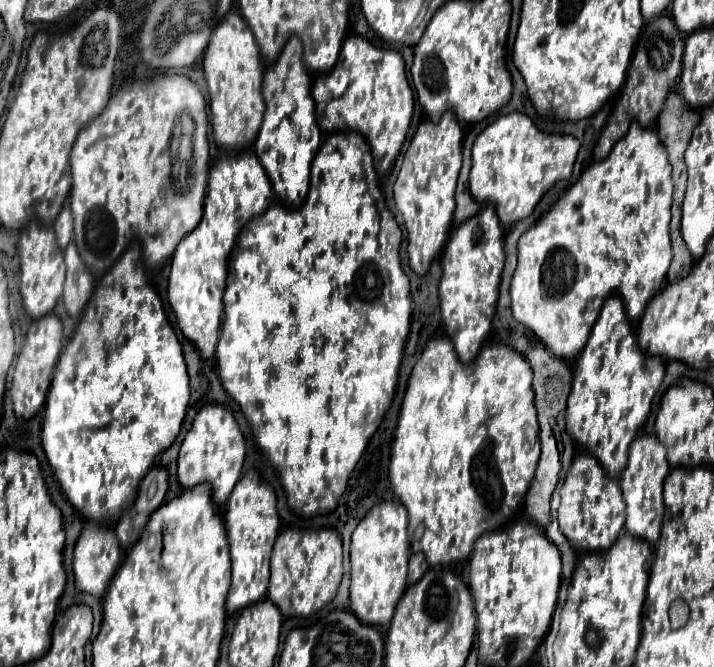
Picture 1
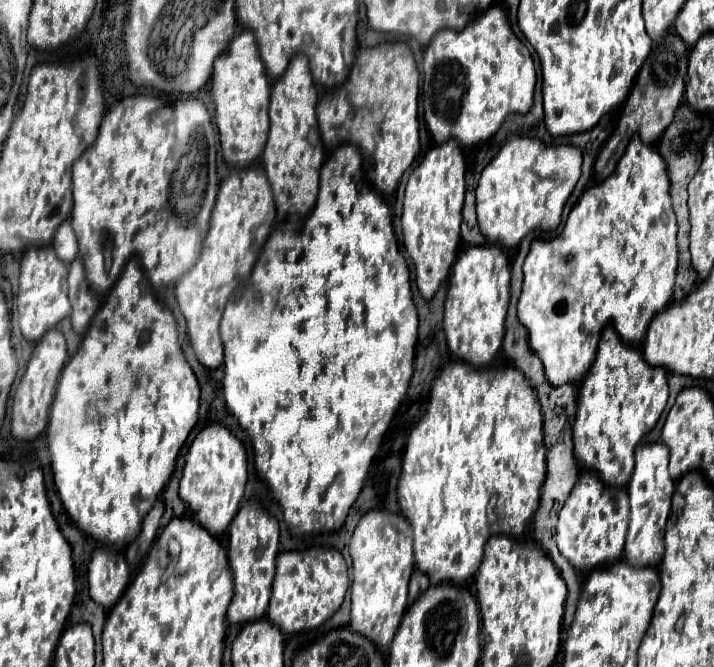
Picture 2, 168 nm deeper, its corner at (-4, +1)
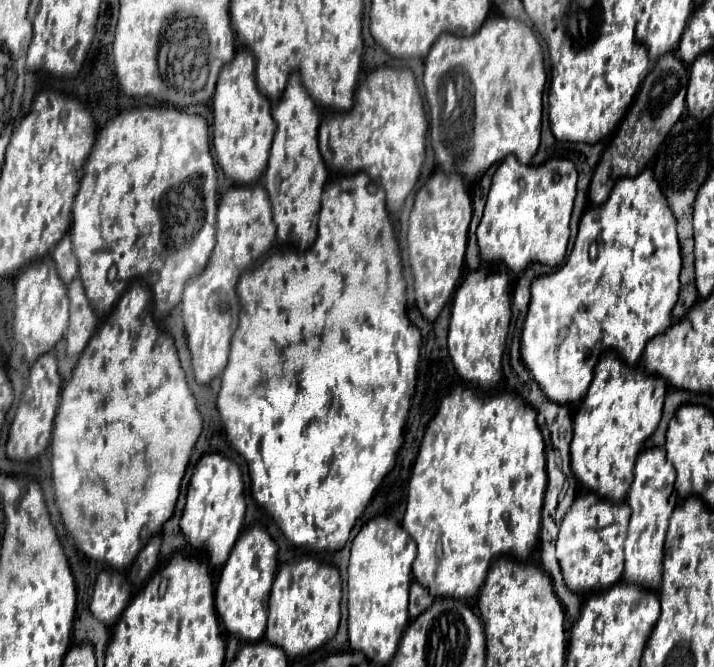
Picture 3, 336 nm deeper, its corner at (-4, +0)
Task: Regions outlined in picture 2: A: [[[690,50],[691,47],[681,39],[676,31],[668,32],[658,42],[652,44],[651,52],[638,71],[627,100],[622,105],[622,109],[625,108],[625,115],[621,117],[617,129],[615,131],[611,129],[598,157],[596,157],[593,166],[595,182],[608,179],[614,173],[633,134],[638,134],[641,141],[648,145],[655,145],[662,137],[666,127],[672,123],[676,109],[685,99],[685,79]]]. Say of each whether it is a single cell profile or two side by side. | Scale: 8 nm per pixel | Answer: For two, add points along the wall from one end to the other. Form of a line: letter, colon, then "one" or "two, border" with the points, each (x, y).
A: one

